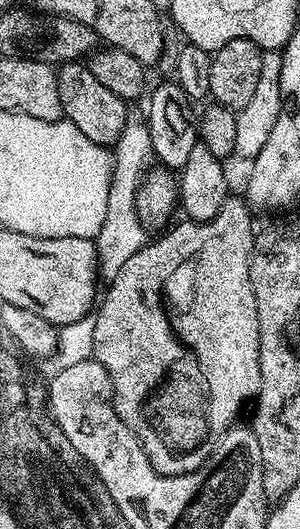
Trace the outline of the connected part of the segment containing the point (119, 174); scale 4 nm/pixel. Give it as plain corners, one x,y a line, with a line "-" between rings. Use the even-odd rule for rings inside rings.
138,105
129,106
126,125
112,151
113,167
110,195
107,196
106,219
103,220
103,225
99,229
99,235
94,239
97,268
105,280
112,280
127,259
130,259
144,244
147,244
148,231
137,214
136,191
142,180
142,172
147,170
146,165
148,161
151,162
153,155
145,112
141,106
140,108
-
140,171
142,172
140,173

